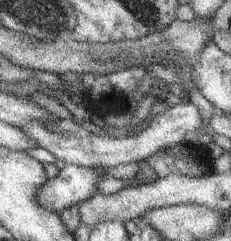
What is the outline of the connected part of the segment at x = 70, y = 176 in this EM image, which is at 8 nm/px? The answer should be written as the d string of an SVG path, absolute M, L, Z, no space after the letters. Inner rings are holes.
M65 164L54 178L47 178L46 183L36 192L36 202L48 212L60 216L64 208L90 198L100 179L103 178L92 168Z

